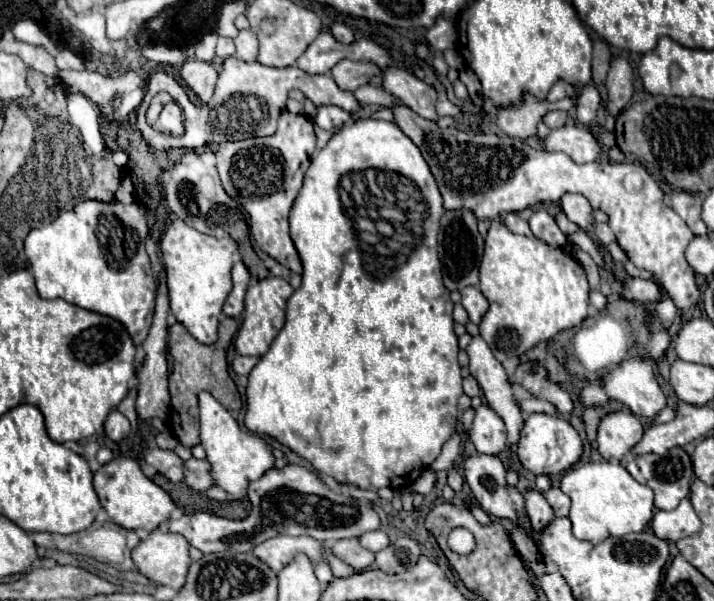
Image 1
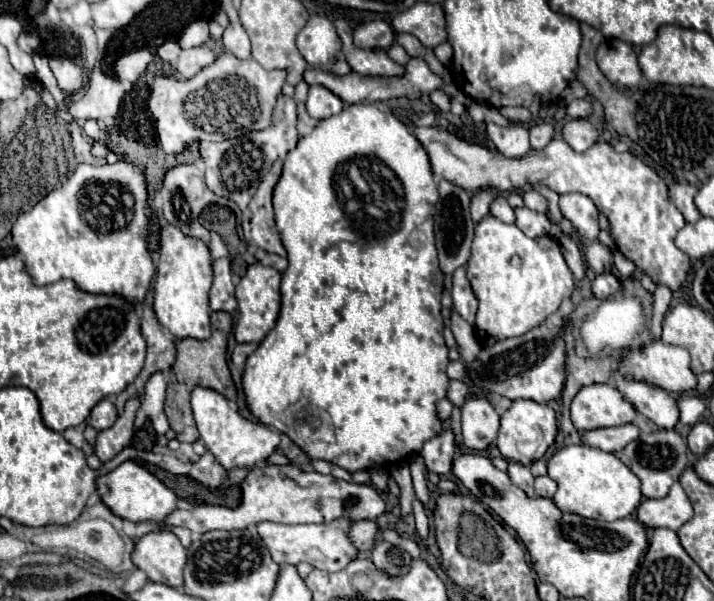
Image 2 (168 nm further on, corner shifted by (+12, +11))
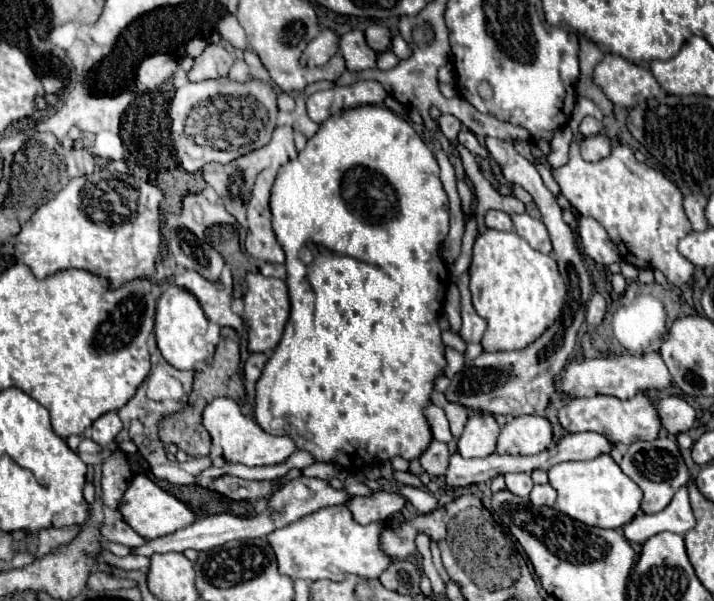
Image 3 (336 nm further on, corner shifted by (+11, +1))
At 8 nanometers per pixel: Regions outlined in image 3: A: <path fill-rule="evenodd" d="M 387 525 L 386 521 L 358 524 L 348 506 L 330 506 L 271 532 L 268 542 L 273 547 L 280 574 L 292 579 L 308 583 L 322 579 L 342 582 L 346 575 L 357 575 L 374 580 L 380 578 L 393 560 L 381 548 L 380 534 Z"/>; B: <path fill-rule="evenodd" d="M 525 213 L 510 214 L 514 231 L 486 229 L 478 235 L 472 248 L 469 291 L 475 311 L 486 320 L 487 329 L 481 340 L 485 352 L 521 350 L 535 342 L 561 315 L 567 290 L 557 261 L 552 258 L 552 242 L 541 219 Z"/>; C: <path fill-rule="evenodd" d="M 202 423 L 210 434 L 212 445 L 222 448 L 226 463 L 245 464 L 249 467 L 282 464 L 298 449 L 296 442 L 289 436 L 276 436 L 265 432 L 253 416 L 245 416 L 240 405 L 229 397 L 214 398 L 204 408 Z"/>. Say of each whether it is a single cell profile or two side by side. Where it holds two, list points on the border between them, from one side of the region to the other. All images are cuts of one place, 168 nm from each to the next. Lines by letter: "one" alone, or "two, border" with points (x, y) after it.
A: one
B: two, border (514, 231), (533, 248), (551, 255)
C: one

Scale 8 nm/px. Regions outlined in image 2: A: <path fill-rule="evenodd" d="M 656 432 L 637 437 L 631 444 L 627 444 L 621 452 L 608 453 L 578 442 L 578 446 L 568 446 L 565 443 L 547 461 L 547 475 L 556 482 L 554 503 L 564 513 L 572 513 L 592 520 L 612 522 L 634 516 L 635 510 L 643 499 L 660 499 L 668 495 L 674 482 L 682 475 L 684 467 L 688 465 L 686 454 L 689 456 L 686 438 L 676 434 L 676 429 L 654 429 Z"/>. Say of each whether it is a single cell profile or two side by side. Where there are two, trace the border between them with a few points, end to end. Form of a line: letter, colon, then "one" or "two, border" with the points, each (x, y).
A: two, border (615, 453), (639, 479), (643, 498)

